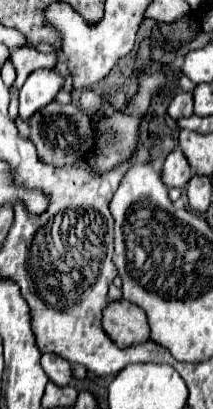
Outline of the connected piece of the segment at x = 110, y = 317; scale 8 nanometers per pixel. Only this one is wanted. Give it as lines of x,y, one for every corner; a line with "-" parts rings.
128,300
110,302
106,306
102,328
122,348
150,340
150,332
148,332
150,326
146,312

